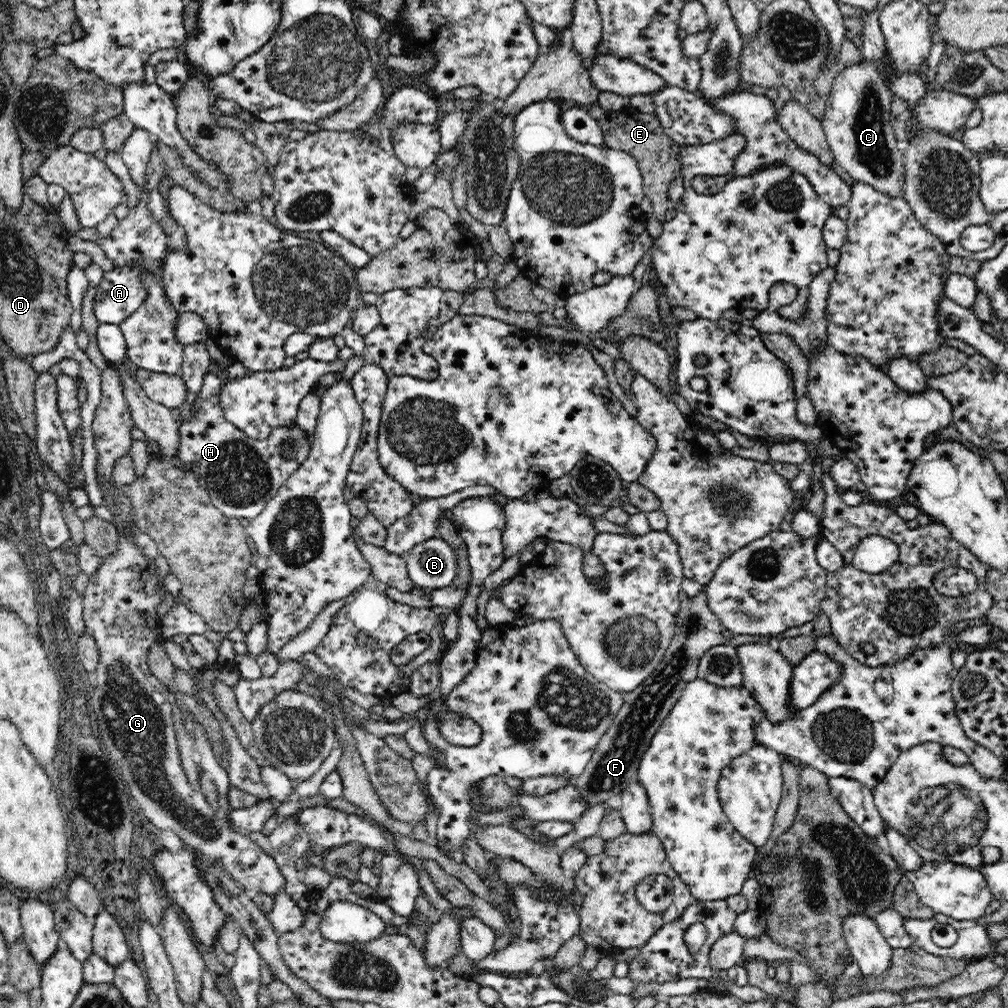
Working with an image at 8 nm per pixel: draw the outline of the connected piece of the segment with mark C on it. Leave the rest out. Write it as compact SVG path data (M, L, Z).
M862 59L855 65L842 67L840 74L834 80L829 98L821 123L829 147L834 153L835 162L838 162L855 181L864 182L866 185L892 197L902 198L905 161L902 151L896 147L896 137L894 137L894 129L892 129L891 121L894 119L890 116L890 106L893 101L892 92L885 82L880 67L876 67L872 61L866 59Z

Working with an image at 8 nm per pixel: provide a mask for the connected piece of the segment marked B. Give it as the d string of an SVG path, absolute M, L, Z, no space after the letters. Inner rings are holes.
M438 536L426 539L408 551L404 558L415 586L437 589L452 585L458 564L450 543Z

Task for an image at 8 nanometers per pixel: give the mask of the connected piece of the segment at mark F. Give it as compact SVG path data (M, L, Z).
M704 588L700 594L681 602L674 627L675 632L672 642L666 648L657 669L634 690L623 693L624 704L622 708L614 717L610 728L600 738L593 750L588 766L584 768L584 772L580 776L576 776L572 782L576 789L580 791L580 795L584 797L588 807L604 803L608 798L621 794L632 781L637 780L637 768L640 766L640 760L648 750L654 734L658 732L658 728L668 716L670 709L681 698L685 686L698 679L697 670L701 656L707 650L710 650L710 647L731 645L735 648L746 643L768 643L771 638L781 641L785 638L812 635L813 633L813 624L810 621L802 624L802 626L788 628L788 630L776 636L739 634L732 639L726 639L722 635L723 628L720 625L720 619L708 607L708 595L706 595L706 589Z

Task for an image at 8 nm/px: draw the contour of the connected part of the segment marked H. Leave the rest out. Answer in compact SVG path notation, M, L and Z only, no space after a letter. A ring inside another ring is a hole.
M213 372L204 375L200 394L193 400L194 416L179 422L180 448L176 463L185 471L194 473L214 506L228 518L251 520L264 510L290 475L306 461L312 450L313 437L306 435L295 423L291 423L290 427L272 429L271 436L261 442L246 437L224 417L218 397L222 385ZM283 442L292 442L294 445L294 454L288 460L283 456Z

